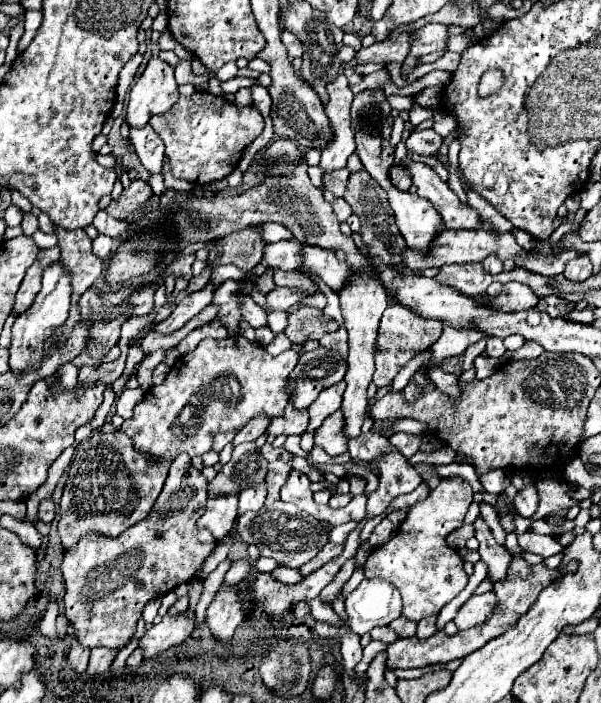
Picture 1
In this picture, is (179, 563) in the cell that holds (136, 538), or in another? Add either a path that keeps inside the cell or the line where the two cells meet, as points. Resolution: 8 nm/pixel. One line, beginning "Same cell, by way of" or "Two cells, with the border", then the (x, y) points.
Same cell, by way of (161, 549)

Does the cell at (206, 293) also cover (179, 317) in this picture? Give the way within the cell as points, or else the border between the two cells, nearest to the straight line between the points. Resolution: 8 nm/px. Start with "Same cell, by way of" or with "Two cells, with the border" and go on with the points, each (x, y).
Same cell, by way of (194, 308)

